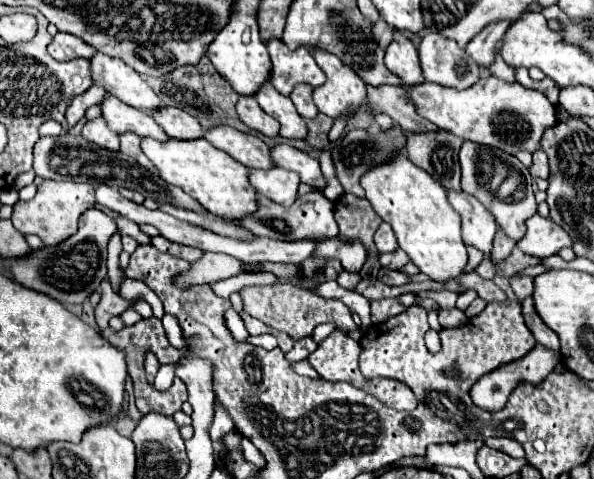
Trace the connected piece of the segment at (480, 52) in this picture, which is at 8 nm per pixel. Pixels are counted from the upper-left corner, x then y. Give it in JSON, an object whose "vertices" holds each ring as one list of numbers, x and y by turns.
{"vertices":[[500,19,500,23,488,23,488,27,484,27,484,31,480,31,480,35,476,35,468,43,466,51,480,67,490,67,490,63,494,61,494,45,498,39,504,37,508,23,512,23,512,21]]}

